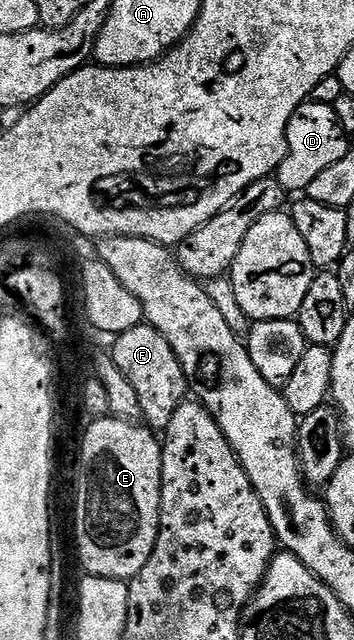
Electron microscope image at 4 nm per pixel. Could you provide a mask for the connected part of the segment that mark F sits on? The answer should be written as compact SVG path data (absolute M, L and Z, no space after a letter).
M141 325L123 331L115 336L115 340L120 342L120 346L111 346L110 358L119 359L122 371L127 371L126 377L134 385L140 402L139 414L148 418L146 423L149 428L167 428L178 406L176 382L181 382L182 372L180 362L176 360L176 354L170 349L166 337L162 337L162 333L158 333L153 327Z

